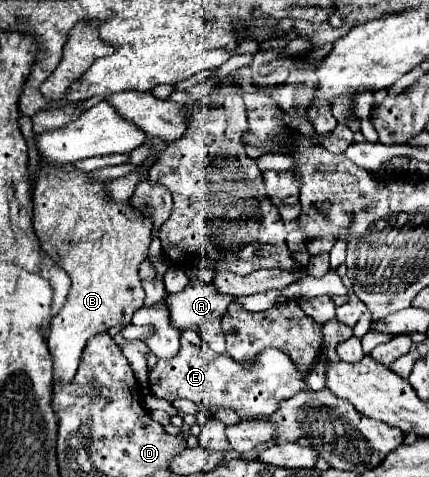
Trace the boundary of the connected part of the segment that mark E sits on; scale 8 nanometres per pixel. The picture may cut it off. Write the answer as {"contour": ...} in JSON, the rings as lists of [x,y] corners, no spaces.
{"contour":[[[182,331],[180,353],[174,359],[160,359],[150,371],[150,389],[160,399],[190,399],[206,415],[214,415],[218,409],[232,409],[240,419],[266,417],[278,411],[280,401],[306,391],[304,377],[292,365],[292,359],[282,351],[262,351],[262,361],[236,363],[230,355],[216,355],[196,331]]]}

